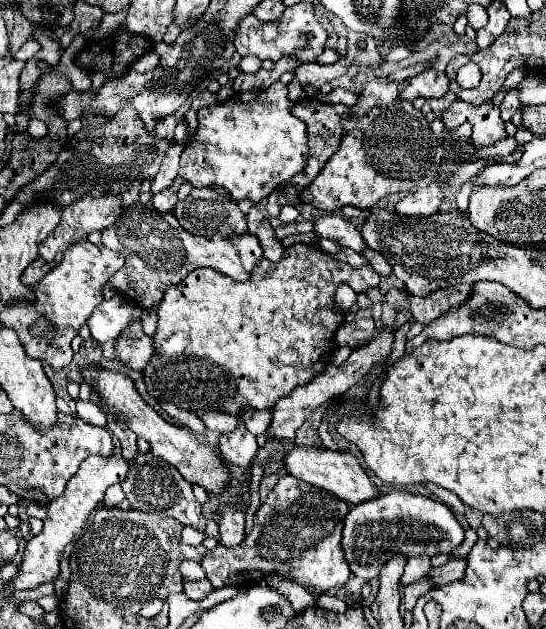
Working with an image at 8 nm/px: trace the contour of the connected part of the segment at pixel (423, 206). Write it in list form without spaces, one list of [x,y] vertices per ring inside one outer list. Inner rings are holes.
[[[432,182],[426,188],[420,188],[416,192],[406,194],[398,204],[396,204],[396,214],[398,216],[412,216],[412,218],[426,218],[438,212],[438,206],[442,202],[442,184]]]

